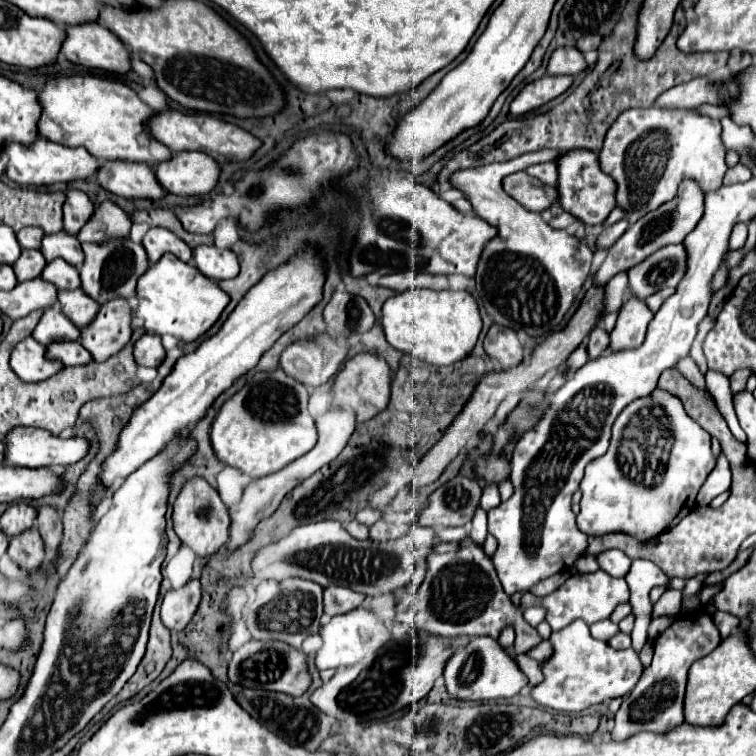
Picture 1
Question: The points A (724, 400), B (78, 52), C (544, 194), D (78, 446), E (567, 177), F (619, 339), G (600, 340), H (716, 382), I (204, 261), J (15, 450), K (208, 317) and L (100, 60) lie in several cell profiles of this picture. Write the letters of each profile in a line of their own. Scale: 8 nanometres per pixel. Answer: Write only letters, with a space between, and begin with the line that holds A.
A H
B L
C
D J
E
F
G
I
K

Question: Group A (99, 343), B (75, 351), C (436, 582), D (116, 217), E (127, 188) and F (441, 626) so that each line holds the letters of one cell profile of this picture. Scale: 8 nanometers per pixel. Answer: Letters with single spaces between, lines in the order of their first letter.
A
B
C F
D
E

